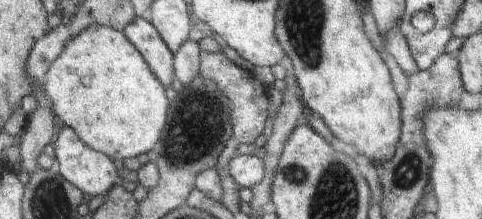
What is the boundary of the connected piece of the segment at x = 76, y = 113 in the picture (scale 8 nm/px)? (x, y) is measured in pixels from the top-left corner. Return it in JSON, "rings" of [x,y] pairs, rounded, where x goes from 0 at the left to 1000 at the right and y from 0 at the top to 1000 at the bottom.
{"rings":[[[195,110],[158,155],[133,247],[108,288],[91,393],[112,466],[118,525],[195,685],[228,721],[263,735],[330,676],[355,511],[346,393],[324,347],[305,265],[259,142]]]}

